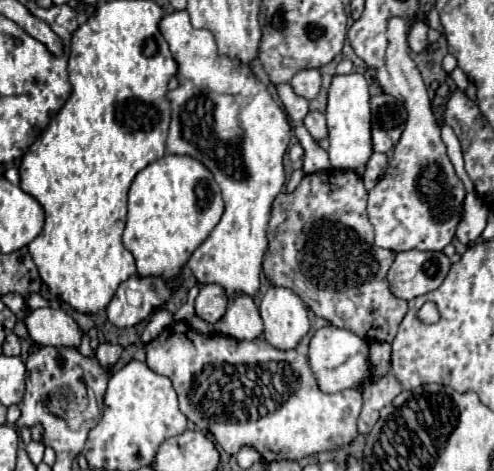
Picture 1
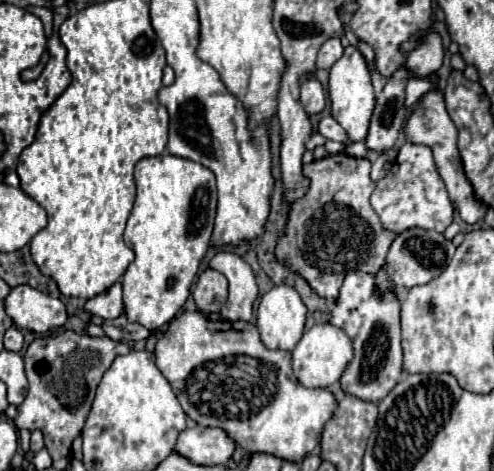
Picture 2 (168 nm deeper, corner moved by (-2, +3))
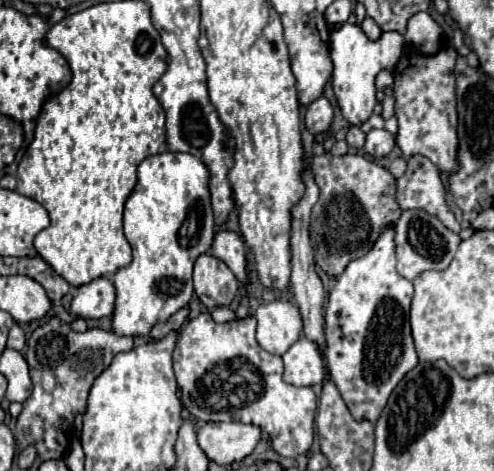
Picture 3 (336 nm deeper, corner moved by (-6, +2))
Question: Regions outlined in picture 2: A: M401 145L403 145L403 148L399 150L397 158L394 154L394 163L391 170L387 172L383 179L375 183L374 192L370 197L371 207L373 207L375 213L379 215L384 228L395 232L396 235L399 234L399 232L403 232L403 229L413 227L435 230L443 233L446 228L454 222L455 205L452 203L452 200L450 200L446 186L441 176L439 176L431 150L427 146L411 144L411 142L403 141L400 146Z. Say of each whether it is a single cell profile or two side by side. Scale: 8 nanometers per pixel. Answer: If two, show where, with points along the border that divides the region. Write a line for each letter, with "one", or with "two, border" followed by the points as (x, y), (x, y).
A: one

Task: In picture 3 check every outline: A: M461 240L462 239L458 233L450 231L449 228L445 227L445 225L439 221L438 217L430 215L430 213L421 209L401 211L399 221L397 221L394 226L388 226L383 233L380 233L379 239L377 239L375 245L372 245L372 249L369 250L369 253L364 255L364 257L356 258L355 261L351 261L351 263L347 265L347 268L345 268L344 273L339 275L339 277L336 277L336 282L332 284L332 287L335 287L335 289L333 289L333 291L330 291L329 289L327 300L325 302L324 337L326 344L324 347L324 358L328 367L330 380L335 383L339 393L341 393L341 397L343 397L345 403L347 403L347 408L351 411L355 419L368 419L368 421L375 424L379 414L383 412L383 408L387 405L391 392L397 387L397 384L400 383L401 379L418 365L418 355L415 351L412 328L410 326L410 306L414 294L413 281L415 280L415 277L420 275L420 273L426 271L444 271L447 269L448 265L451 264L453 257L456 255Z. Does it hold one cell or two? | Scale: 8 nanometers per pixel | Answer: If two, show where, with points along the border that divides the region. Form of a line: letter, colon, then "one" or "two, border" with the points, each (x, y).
A: two, border (394, 226), (395, 269), (412, 282)

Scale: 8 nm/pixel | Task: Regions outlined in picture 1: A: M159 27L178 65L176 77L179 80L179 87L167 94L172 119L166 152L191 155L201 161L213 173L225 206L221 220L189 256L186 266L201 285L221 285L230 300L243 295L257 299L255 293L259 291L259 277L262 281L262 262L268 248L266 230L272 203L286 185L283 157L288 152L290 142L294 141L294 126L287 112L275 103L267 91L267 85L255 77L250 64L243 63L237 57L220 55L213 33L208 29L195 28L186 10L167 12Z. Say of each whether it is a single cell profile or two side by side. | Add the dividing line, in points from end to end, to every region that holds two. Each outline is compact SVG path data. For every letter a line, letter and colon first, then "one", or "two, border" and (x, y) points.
A: one

